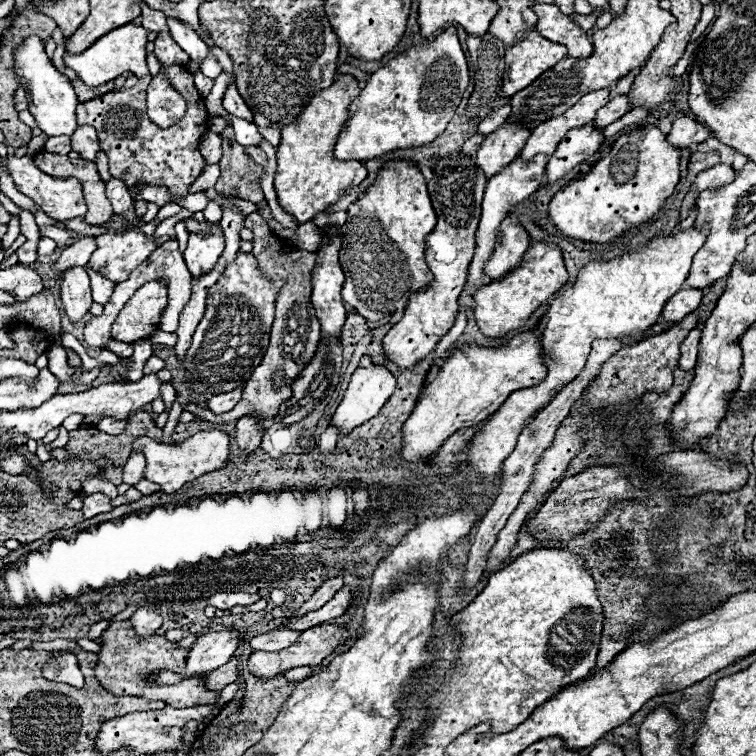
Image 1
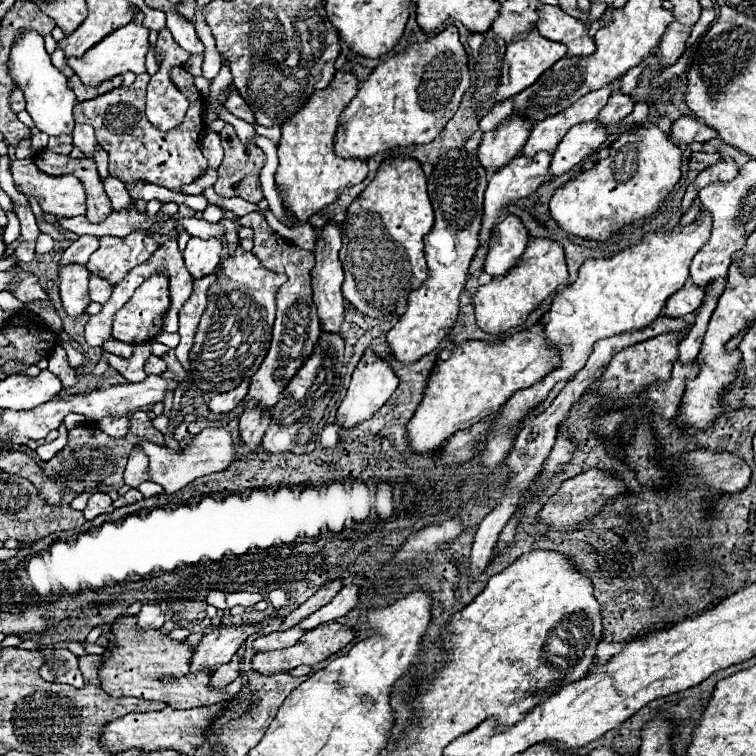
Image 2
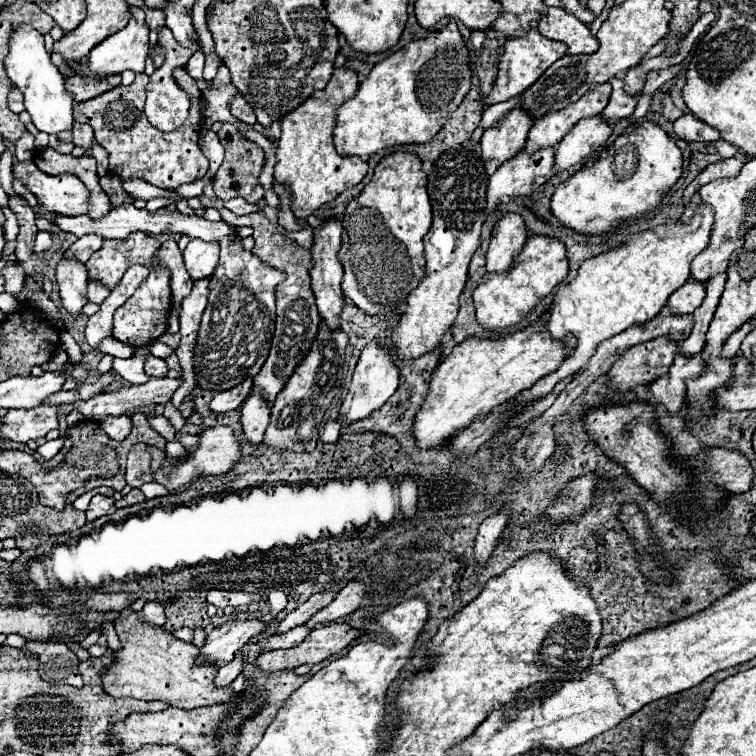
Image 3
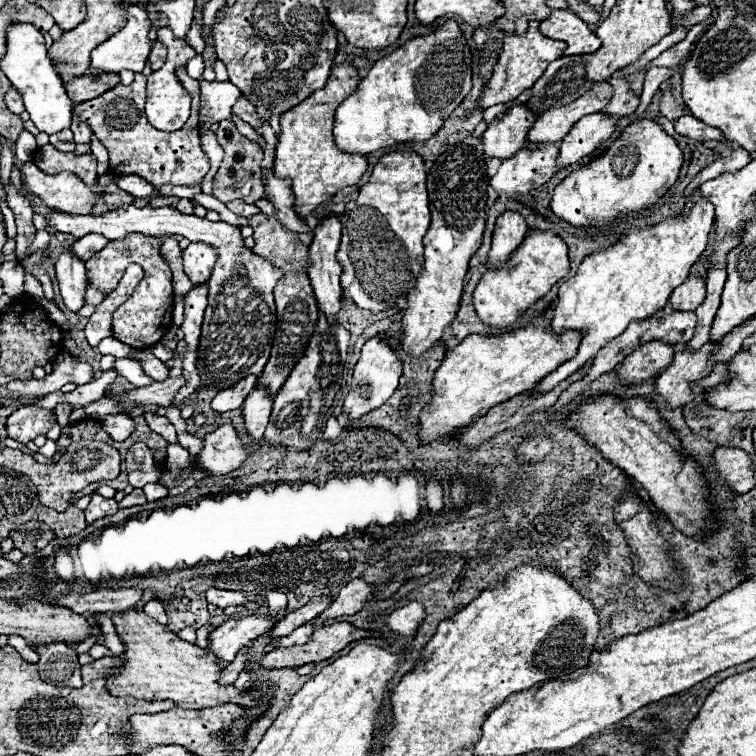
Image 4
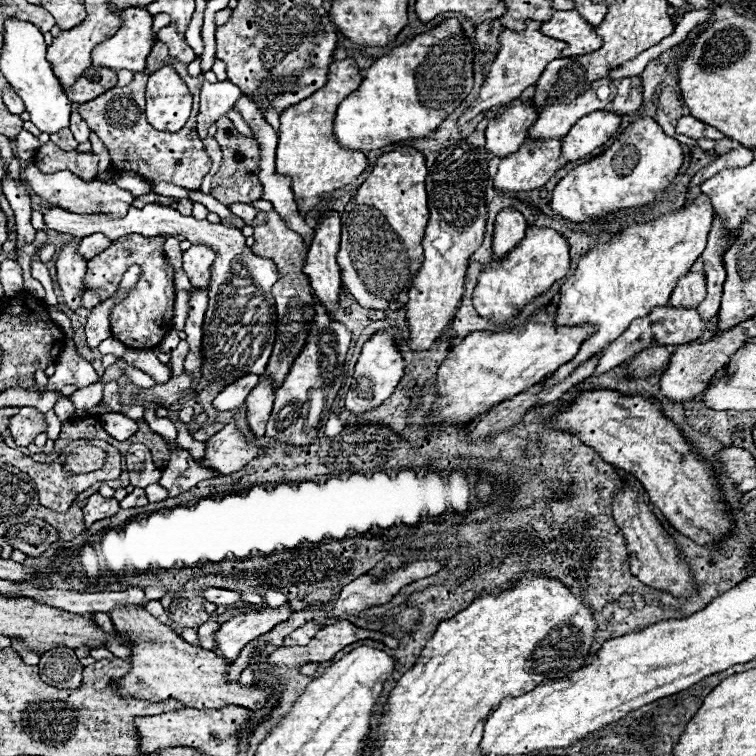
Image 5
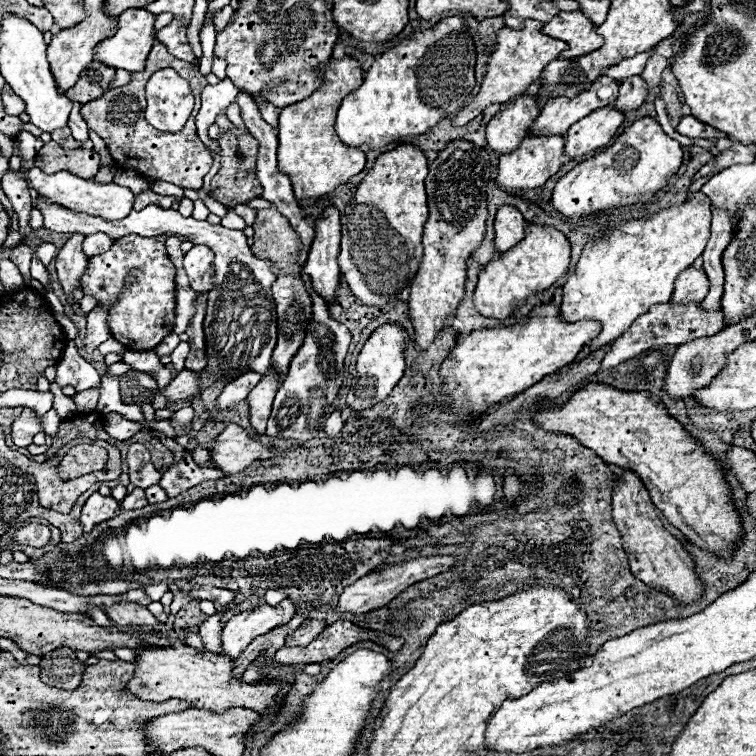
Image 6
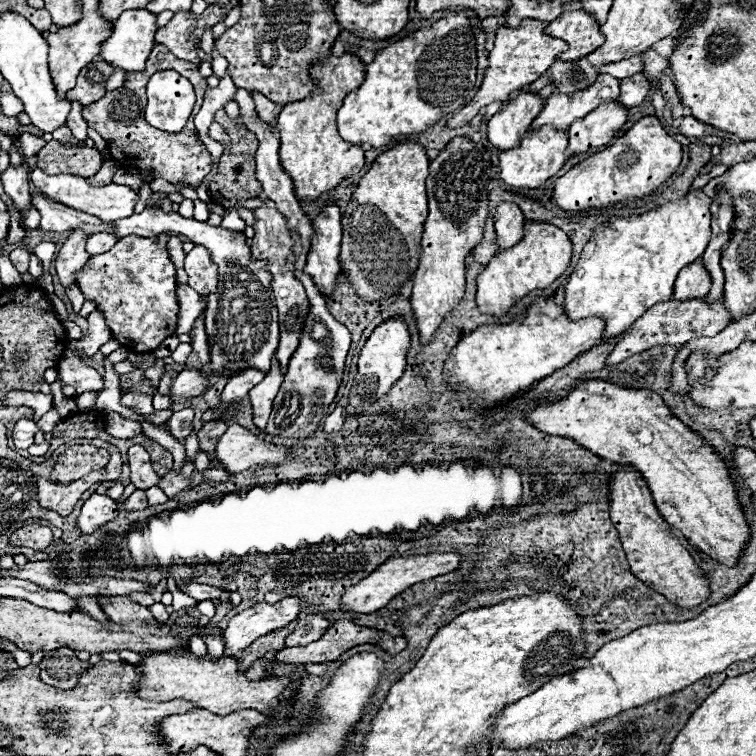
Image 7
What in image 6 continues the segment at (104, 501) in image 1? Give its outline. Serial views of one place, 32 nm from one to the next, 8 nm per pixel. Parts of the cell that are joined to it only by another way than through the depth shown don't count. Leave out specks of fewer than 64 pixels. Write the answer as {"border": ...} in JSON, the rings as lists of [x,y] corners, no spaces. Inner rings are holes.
{"border":[[[94,492],[86,504],[82,506],[82,514],[80,514],[80,524],[84,532],[92,532],[92,528],[96,524],[102,524],[114,516],[118,516],[120,512],[120,504],[110,498],[110,496],[102,496],[98,492]]]}

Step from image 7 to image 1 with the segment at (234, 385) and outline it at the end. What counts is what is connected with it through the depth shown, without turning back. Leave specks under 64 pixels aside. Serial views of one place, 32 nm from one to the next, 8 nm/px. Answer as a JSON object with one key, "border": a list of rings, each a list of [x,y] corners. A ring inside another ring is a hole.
{"border":[[[244,384],[240,388],[234,388],[232,392],[224,392],[224,394],[216,394],[210,398],[208,402],[208,408],[214,412],[214,414],[222,414],[222,412],[230,412],[242,398],[242,392],[244,392]]]}

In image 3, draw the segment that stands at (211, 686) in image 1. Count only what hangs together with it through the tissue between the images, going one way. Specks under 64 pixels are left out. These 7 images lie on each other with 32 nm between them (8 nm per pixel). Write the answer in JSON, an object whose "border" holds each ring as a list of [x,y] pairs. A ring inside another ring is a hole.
{"border":[[[242,648],[242,654],[238,652],[236,658],[230,664],[226,664],[226,666],[222,666],[218,670],[218,674],[216,674],[216,686],[230,686],[234,682],[234,678],[242,670],[242,660],[244,660],[244,648]]]}

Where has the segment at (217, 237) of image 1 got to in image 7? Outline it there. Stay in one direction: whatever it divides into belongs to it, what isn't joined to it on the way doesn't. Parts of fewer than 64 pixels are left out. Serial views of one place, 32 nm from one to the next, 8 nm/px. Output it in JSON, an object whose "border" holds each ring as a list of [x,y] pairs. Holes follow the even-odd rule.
{"border":[[[196,244],[188,254],[186,254],[186,260],[184,260],[184,270],[186,274],[190,276],[188,284],[192,288],[196,288],[196,292],[200,292],[202,296],[208,296],[212,292],[216,292],[216,274],[218,274],[218,268],[216,264],[212,262],[208,250],[200,244]]]}

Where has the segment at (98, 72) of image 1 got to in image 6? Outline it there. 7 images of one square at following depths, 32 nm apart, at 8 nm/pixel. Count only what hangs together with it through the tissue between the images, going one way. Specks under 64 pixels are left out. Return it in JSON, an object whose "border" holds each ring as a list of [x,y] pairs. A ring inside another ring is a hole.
{"border":[[[128,8],[120,14],[116,34],[100,42],[94,58],[112,68],[142,72],[154,46],[154,20],[144,8]]]}

